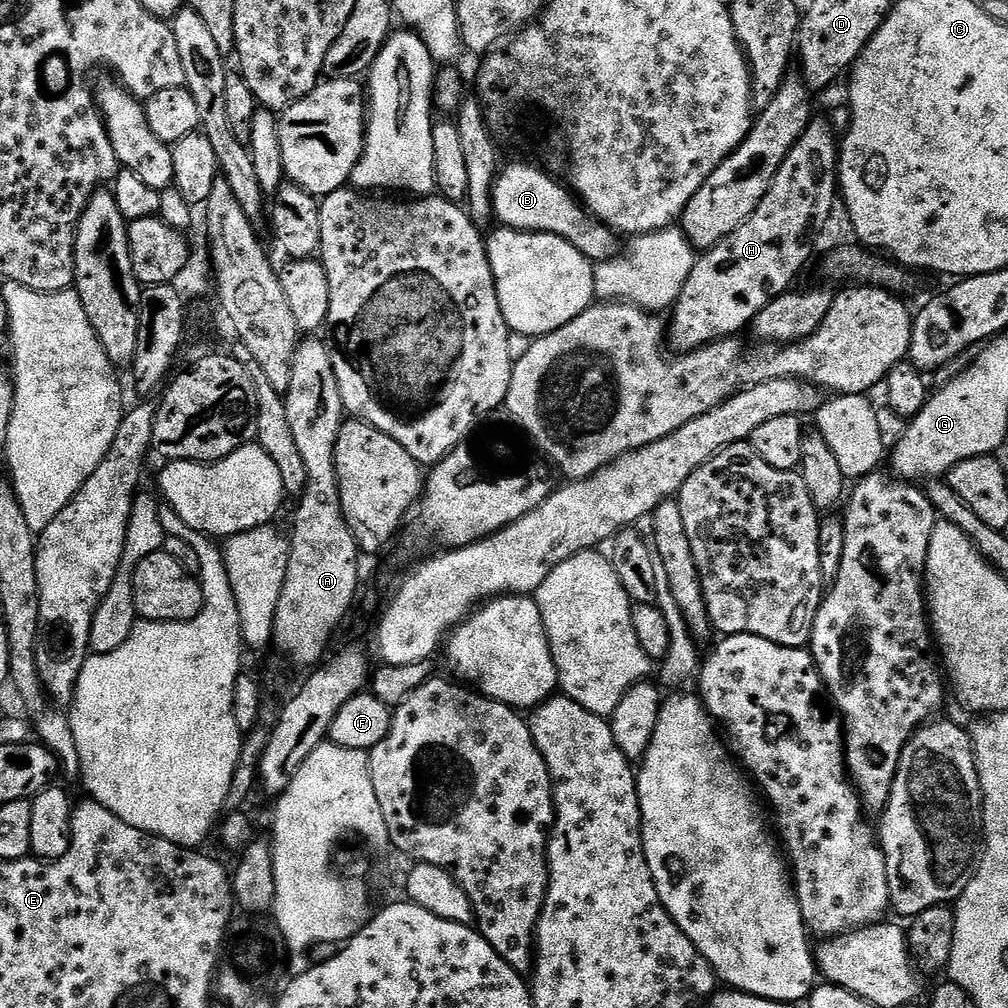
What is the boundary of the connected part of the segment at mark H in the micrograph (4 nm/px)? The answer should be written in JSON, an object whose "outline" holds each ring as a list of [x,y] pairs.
{"outline":[[[816,118],[808,129],[794,142],[790,154],[782,162],[778,174],[774,174],[774,182],[770,182],[770,190],[766,190],[766,198],[754,210],[754,214],[734,234],[730,234],[713,248],[707,249],[697,259],[694,270],[690,270],[690,278],[686,278],[686,286],[682,286],[682,294],[676,299],[671,309],[672,324],[667,325],[666,340],[671,351],[676,354],[692,352],[712,344],[715,340],[727,340],[735,337],[749,327],[752,319],[766,307],[771,300],[789,291],[796,280],[796,275],[808,264],[812,256],[812,243],[816,235],[828,224],[832,216],[832,207],[838,204],[838,136],[832,132],[832,125],[827,119]]]}

